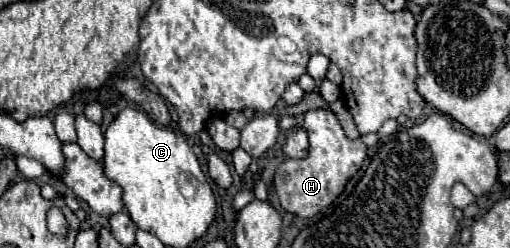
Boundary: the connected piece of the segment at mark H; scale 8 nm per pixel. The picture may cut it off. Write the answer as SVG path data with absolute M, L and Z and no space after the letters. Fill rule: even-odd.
M329 109L307 111L303 129L309 135L309 155L305 159L285 159L277 167L273 185L285 211L301 219L309 219L329 207L343 193L347 181L361 169L367 155L367 145L363 141L347 139L337 115Z

